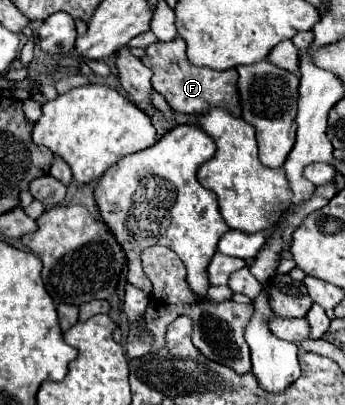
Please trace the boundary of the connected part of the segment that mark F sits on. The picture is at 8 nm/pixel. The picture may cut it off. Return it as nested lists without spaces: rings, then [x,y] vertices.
[[[175,38],[171,42],[157,42],[147,48],[147,56],[143,58],[143,64],[153,70],[151,86],[165,96],[167,104],[175,112],[185,112],[185,114],[203,114],[211,108],[225,108],[233,116],[241,116],[241,106],[239,106],[239,92],[237,92],[237,70],[211,70],[211,68],[197,68],[193,66],[187,56],[185,56],[185,42],[181,38]]]

